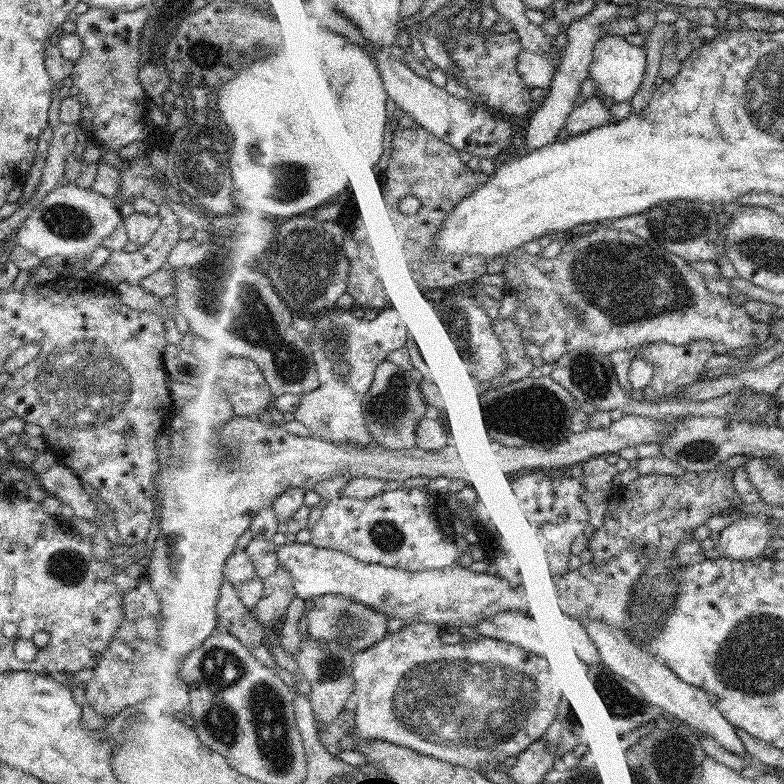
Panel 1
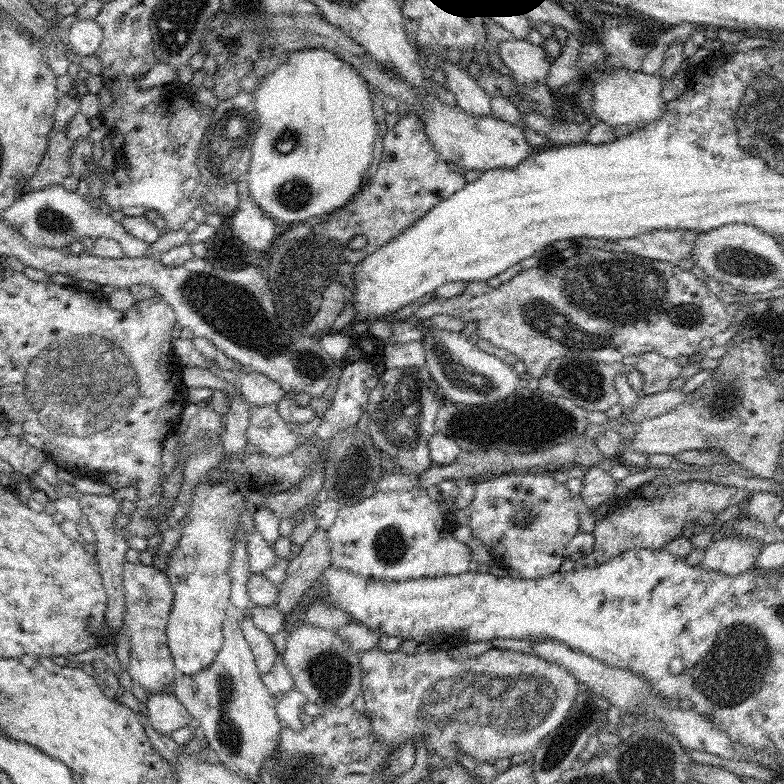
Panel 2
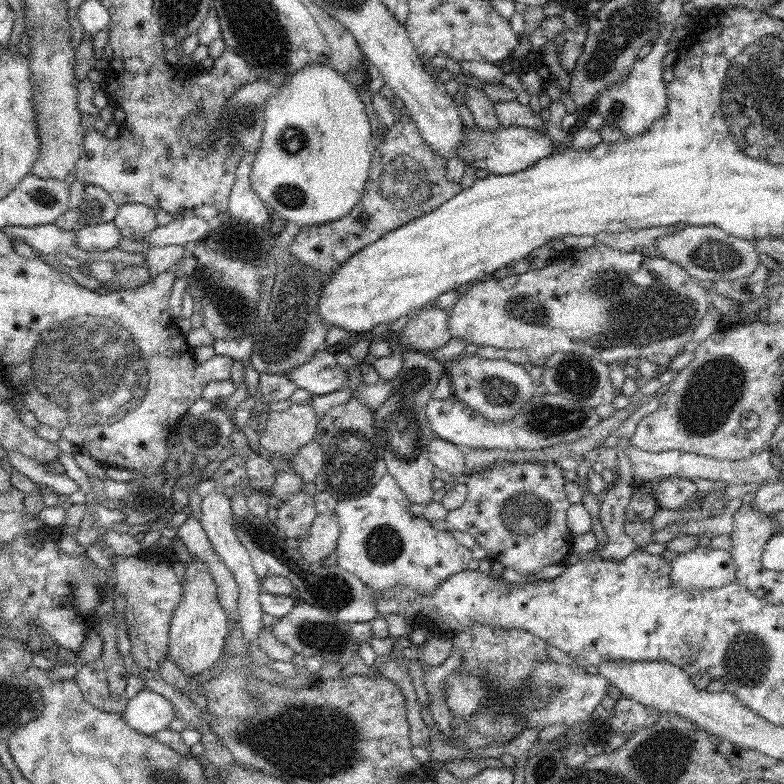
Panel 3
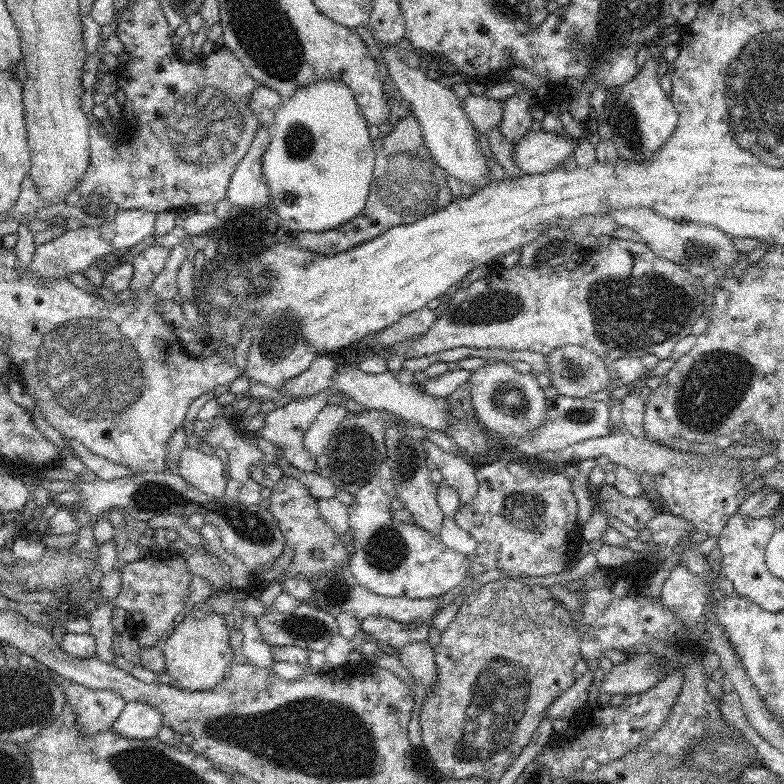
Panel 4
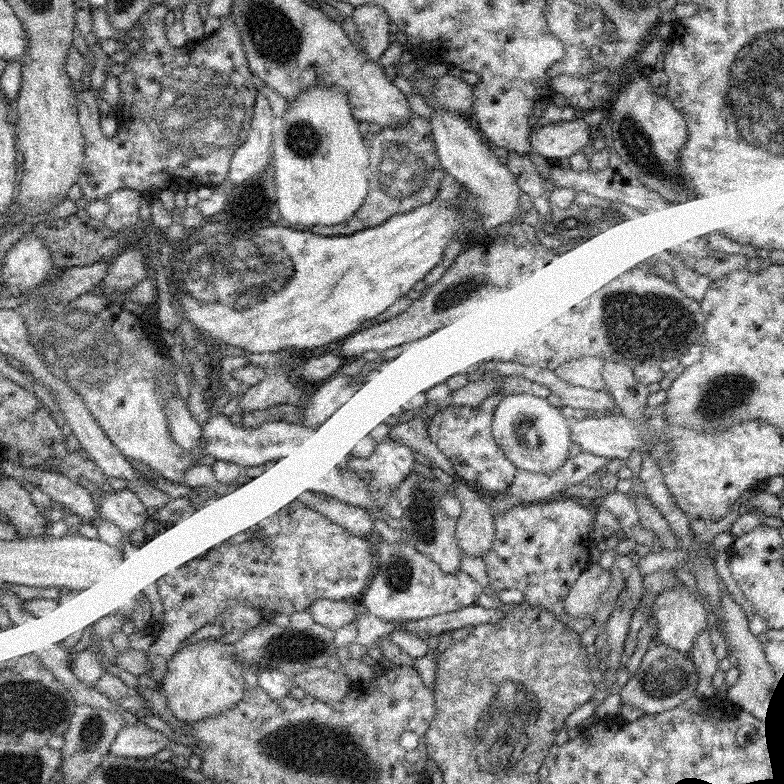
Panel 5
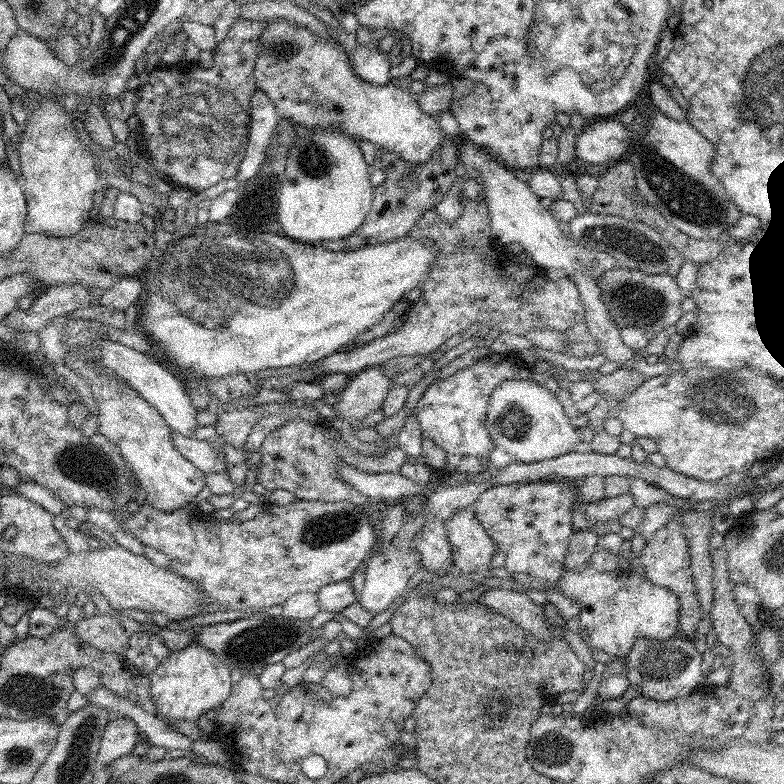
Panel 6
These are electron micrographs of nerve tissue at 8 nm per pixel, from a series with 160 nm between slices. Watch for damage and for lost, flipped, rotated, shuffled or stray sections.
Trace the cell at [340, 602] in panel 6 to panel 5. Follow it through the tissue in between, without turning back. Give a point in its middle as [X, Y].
[333, 614]

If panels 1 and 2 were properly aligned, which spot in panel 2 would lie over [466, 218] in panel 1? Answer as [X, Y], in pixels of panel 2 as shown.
[451, 228]

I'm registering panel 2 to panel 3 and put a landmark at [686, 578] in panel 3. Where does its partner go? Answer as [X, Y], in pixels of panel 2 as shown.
[687, 577]

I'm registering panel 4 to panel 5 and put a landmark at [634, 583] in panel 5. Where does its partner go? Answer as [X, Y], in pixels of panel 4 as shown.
[626, 570]

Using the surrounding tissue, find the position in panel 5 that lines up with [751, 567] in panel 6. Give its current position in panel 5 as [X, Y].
[752, 588]

